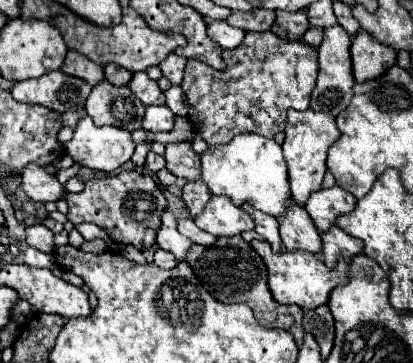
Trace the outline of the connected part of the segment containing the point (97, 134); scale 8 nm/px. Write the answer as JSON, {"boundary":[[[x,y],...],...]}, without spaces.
{"boundary":[[[85,116],[73,134],[73,140],[65,144],[65,154],[75,162],[99,172],[113,172],[131,160],[135,142],[131,132],[115,126],[95,126],[89,116]]]}

